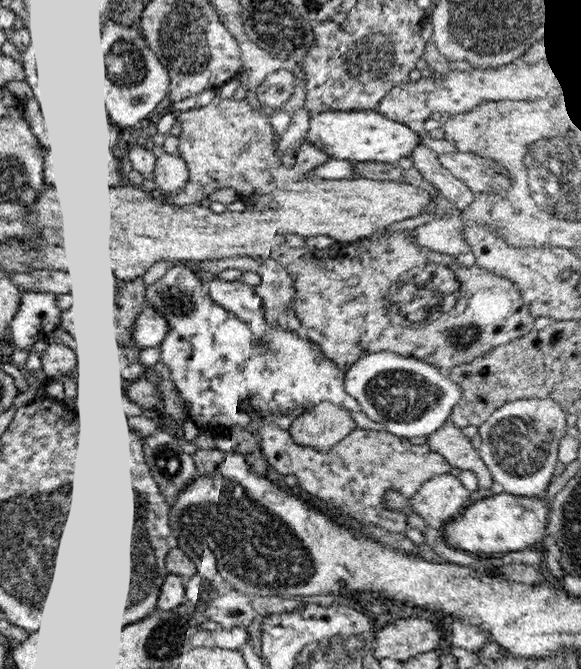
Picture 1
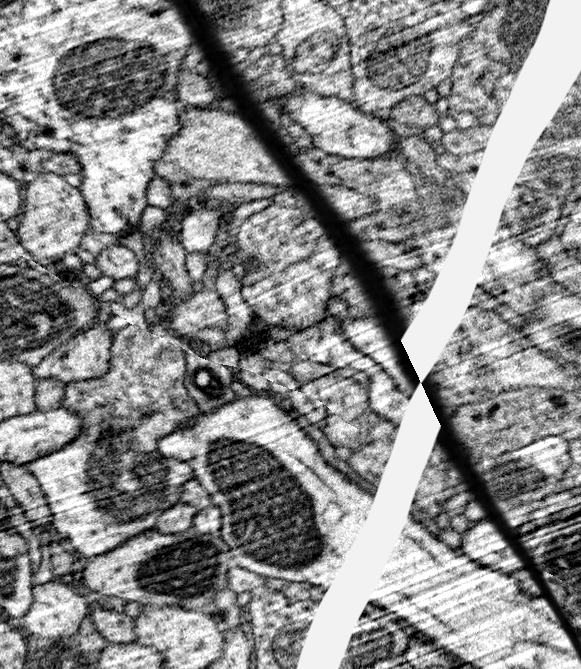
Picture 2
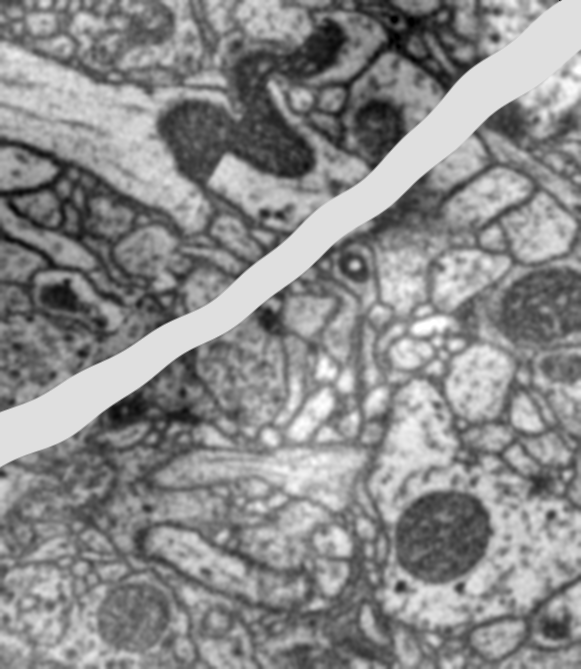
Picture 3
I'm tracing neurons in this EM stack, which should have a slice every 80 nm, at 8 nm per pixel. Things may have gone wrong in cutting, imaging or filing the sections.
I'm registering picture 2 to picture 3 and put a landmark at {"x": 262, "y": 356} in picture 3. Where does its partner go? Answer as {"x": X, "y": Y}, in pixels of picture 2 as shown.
{"x": 261, "y": 277}

